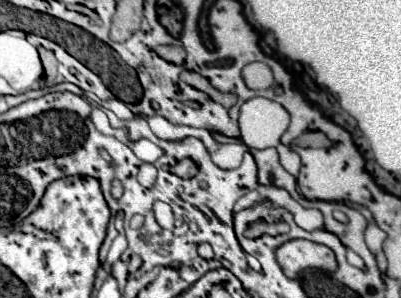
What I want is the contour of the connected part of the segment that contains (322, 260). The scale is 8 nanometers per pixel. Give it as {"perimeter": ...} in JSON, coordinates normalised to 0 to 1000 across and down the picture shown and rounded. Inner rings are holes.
{"perimeter":[[[721,805],[691,832],[691,879],[716,933],[746,933],[756,906],[796,899],[810,913],[840,906],[840,872],[825,832],[776,805]]]}

